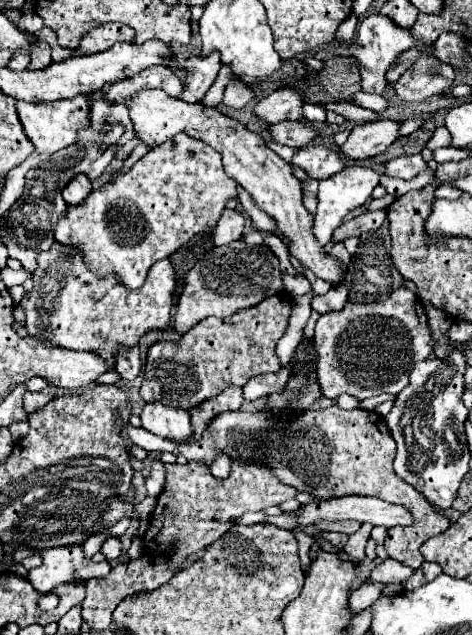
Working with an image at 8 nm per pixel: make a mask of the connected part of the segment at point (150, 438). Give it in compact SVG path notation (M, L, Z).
M121 414L115 416L117 418L117 424L119 428L129 436L129 440L141 448L145 448L147 452L173 452L173 454L179 454L175 444L169 442L169 440L163 440L159 436L153 436L151 432L145 432L143 428L135 428L129 420L125 420Z

